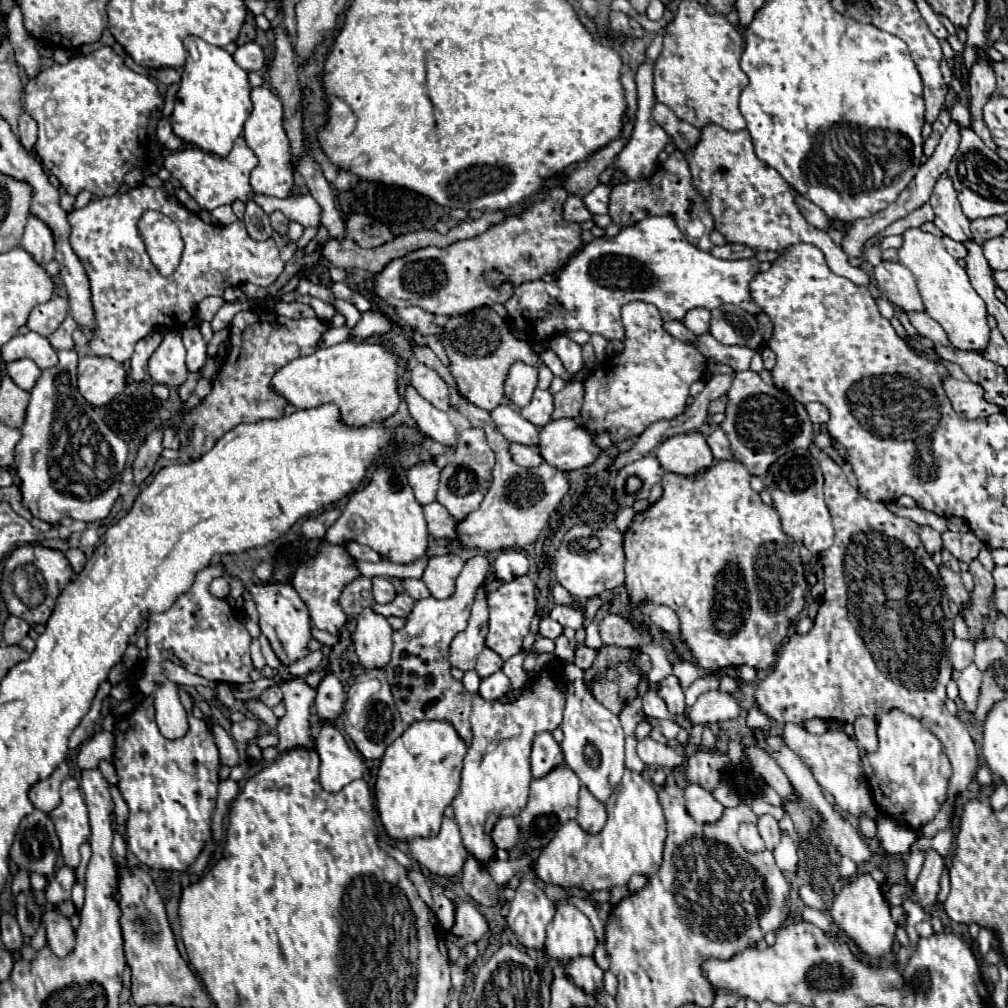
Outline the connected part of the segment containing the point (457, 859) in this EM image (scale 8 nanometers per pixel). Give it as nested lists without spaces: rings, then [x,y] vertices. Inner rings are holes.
[[[443,818],[441,832],[433,838],[415,838],[409,844],[411,856],[419,862],[419,866],[427,868],[431,874],[453,878],[461,872],[465,858],[469,852],[465,850],[459,828],[455,820]]]

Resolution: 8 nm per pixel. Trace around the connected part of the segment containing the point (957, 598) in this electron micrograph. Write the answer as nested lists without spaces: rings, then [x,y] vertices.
[[[939,566],[939,574],[941,574],[941,580],[945,584],[945,590],[949,594],[949,598],[957,604],[957,606],[967,606],[969,604],[969,592],[965,590],[963,582],[961,582],[961,576],[955,574],[953,570],[949,570],[947,566]]]

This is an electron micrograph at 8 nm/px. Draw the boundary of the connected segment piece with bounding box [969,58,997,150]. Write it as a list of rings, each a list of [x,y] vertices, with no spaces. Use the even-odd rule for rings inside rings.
[[[977,58],[977,62],[971,66],[971,76],[969,76],[969,86],[971,86],[971,114],[973,114],[973,130],[979,134],[979,138],[991,148],[997,150],[997,144],[991,140],[989,130],[981,118],[981,106],[985,104],[985,98],[995,92],[995,72],[989,62]]]

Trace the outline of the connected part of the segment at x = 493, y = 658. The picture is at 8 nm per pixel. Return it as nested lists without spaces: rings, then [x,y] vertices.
[[[483,648],[479,658],[477,658],[477,666],[475,666],[475,672],[479,674],[479,678],[487,678],[491,674],[495,674],[497,670],[501,670],[503,666],[503,660],[499,654],[495,654],[493,650],[489,648]]]

